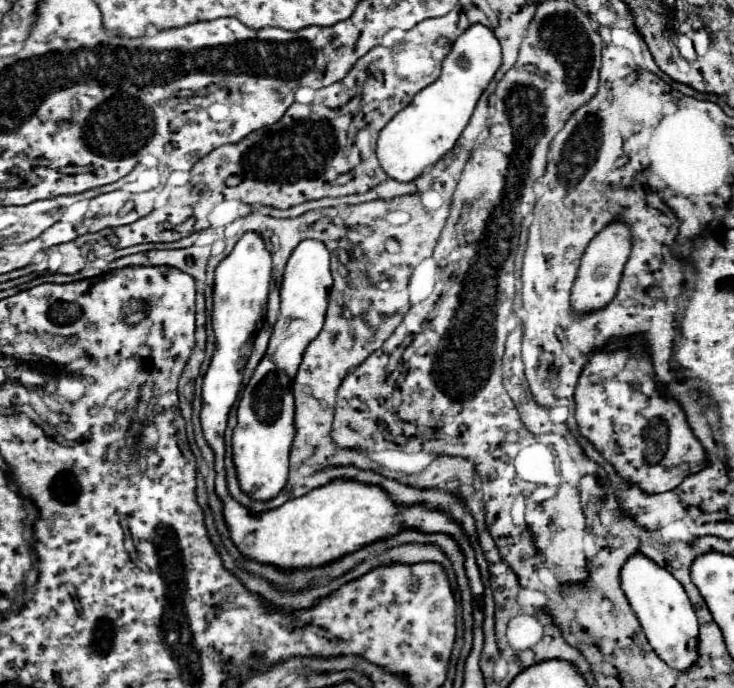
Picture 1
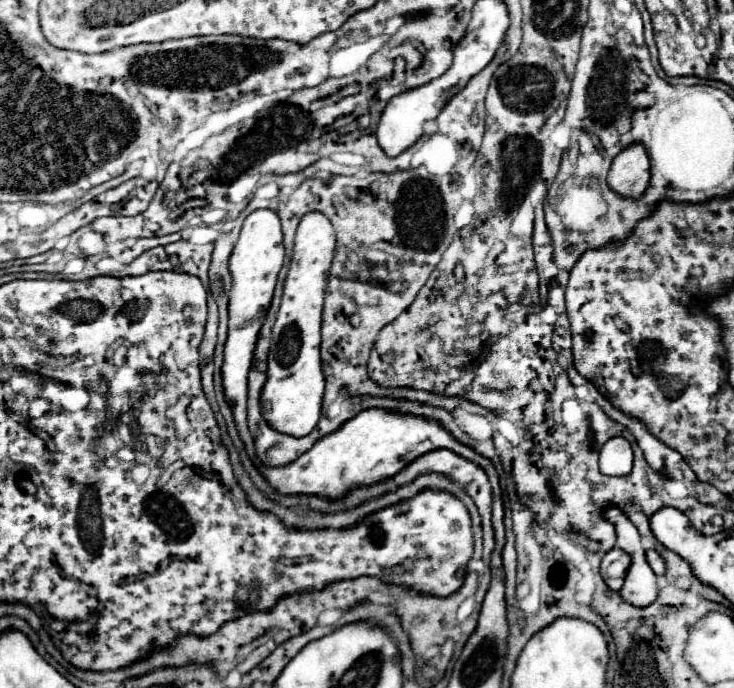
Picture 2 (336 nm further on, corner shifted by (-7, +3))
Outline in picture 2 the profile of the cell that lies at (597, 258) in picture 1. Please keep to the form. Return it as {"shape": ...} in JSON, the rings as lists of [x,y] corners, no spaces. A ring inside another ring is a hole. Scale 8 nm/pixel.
{"shape":[[[641,141],[627,145],[611,163],[607,183],[627,197],[641,197],[649,185],[649,157]]]}

